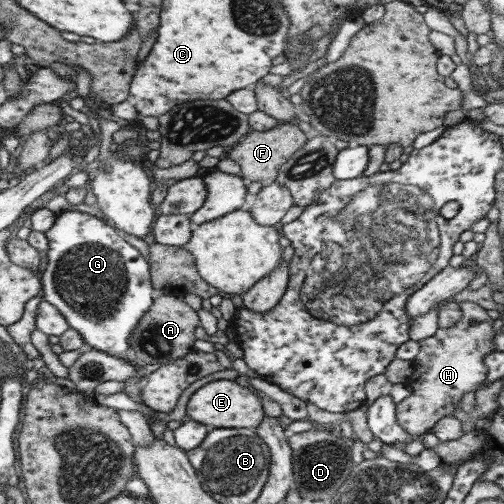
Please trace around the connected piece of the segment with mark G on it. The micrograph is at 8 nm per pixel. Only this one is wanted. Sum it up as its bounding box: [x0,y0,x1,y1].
[40,211,155,364]

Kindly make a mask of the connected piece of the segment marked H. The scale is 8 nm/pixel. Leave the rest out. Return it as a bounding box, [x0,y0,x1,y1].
[394,301,499,435]

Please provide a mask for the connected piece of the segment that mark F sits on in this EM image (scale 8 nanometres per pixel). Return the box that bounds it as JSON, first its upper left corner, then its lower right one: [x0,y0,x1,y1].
[224,122,307,181]

